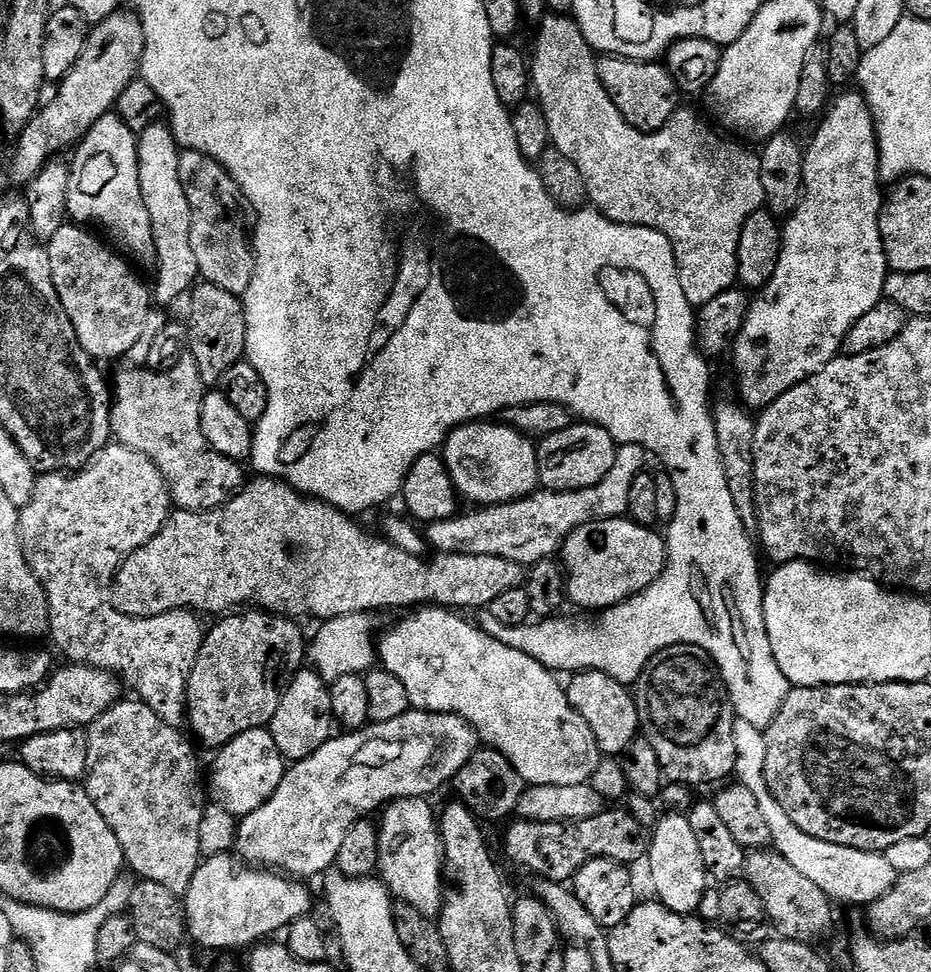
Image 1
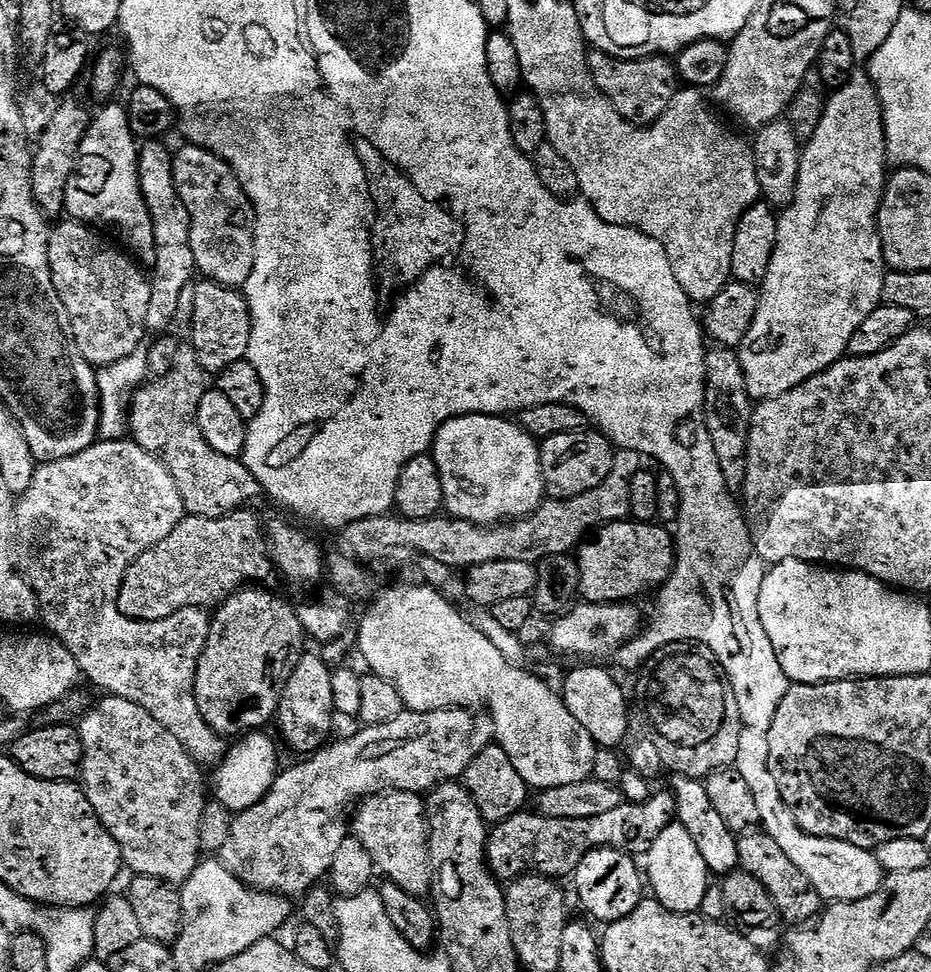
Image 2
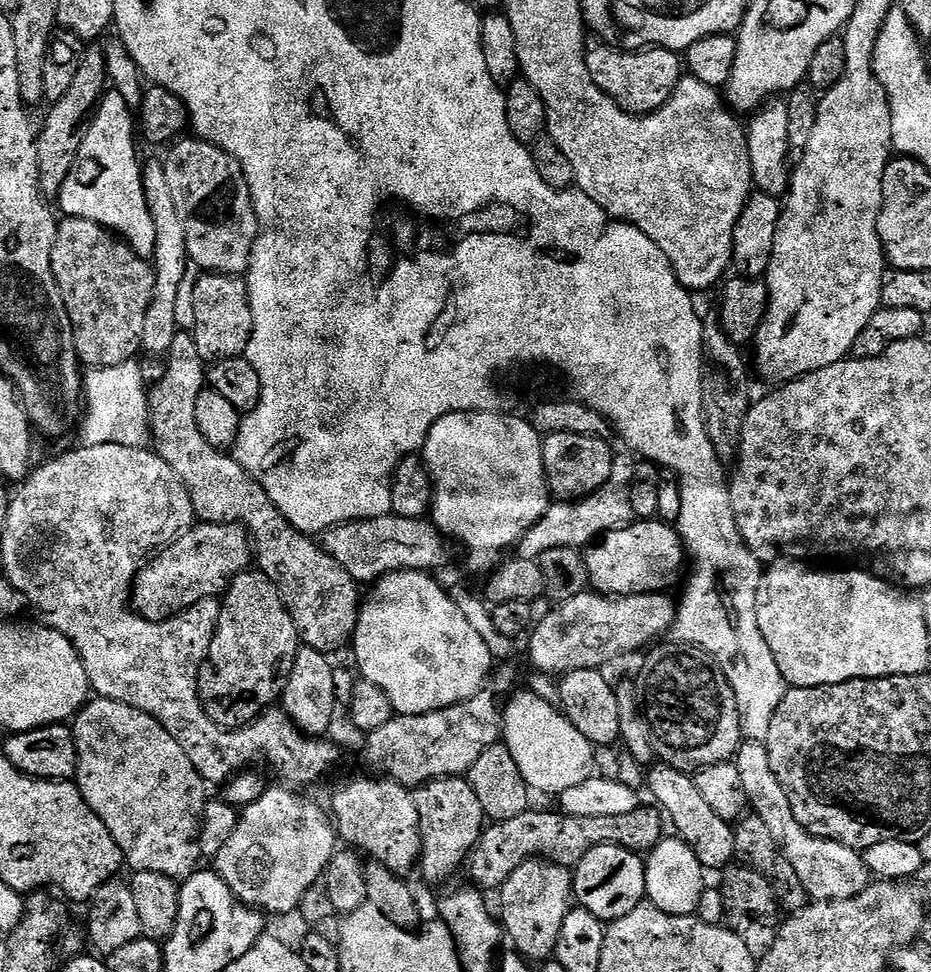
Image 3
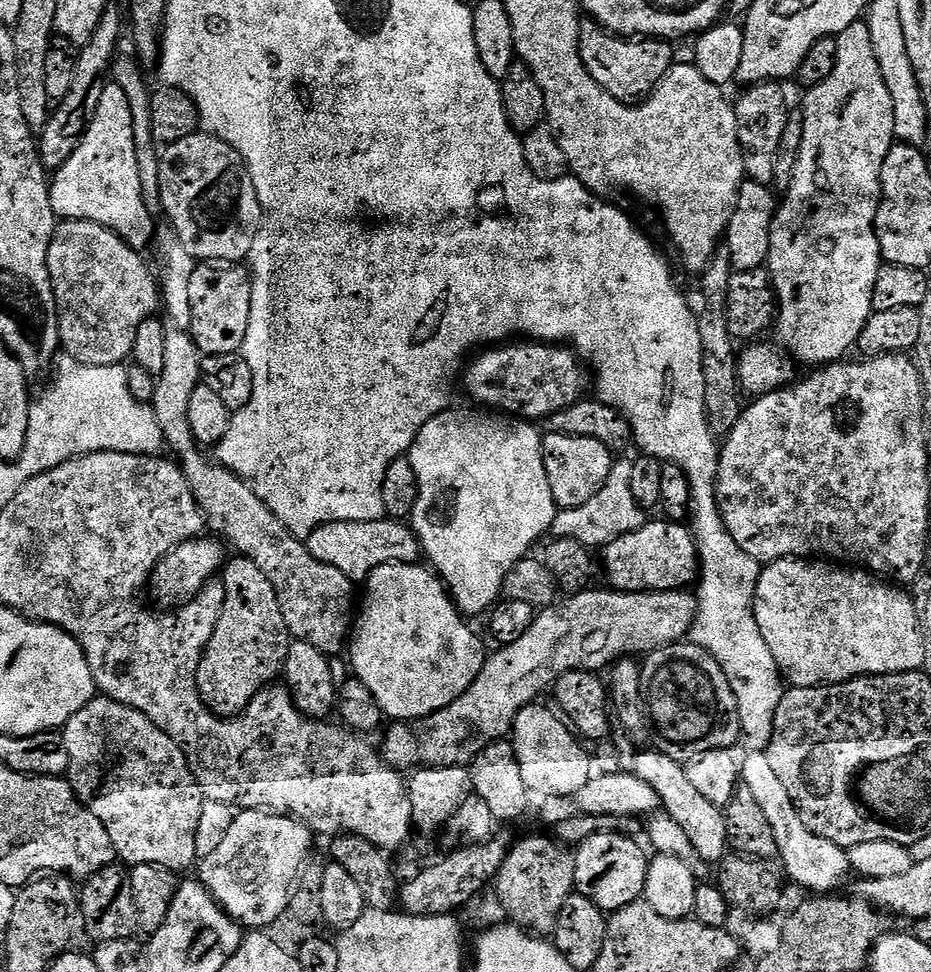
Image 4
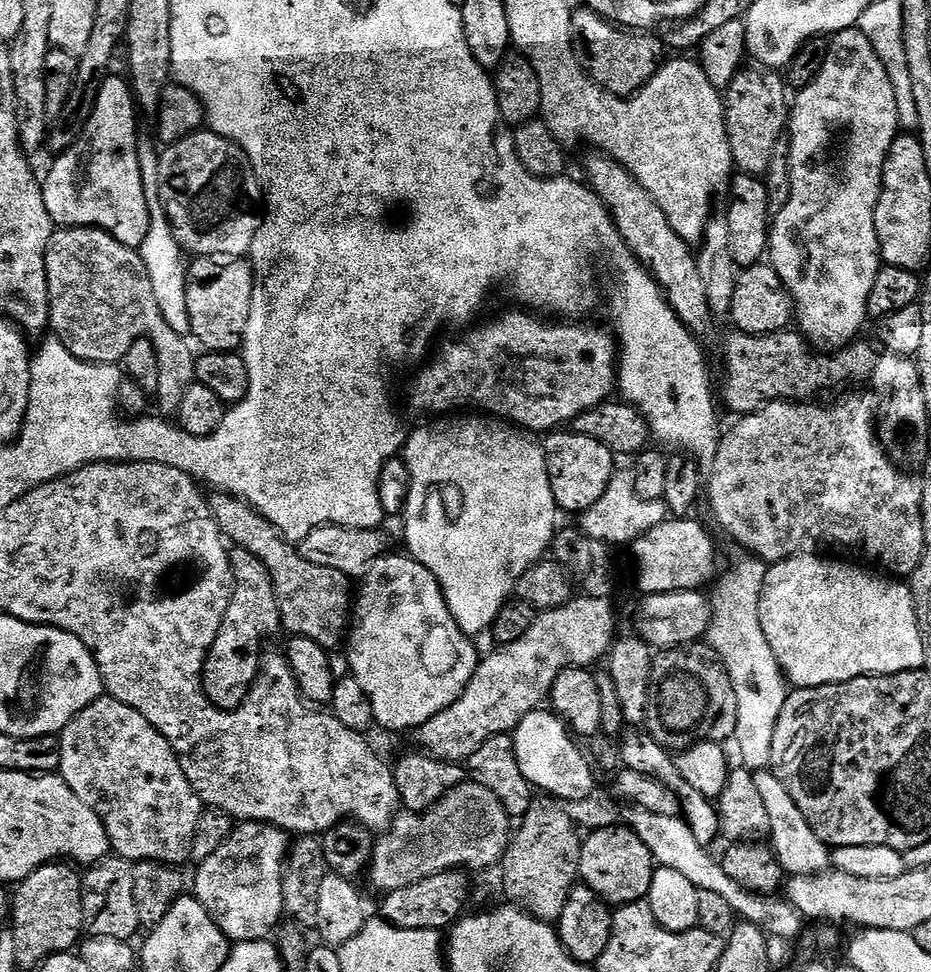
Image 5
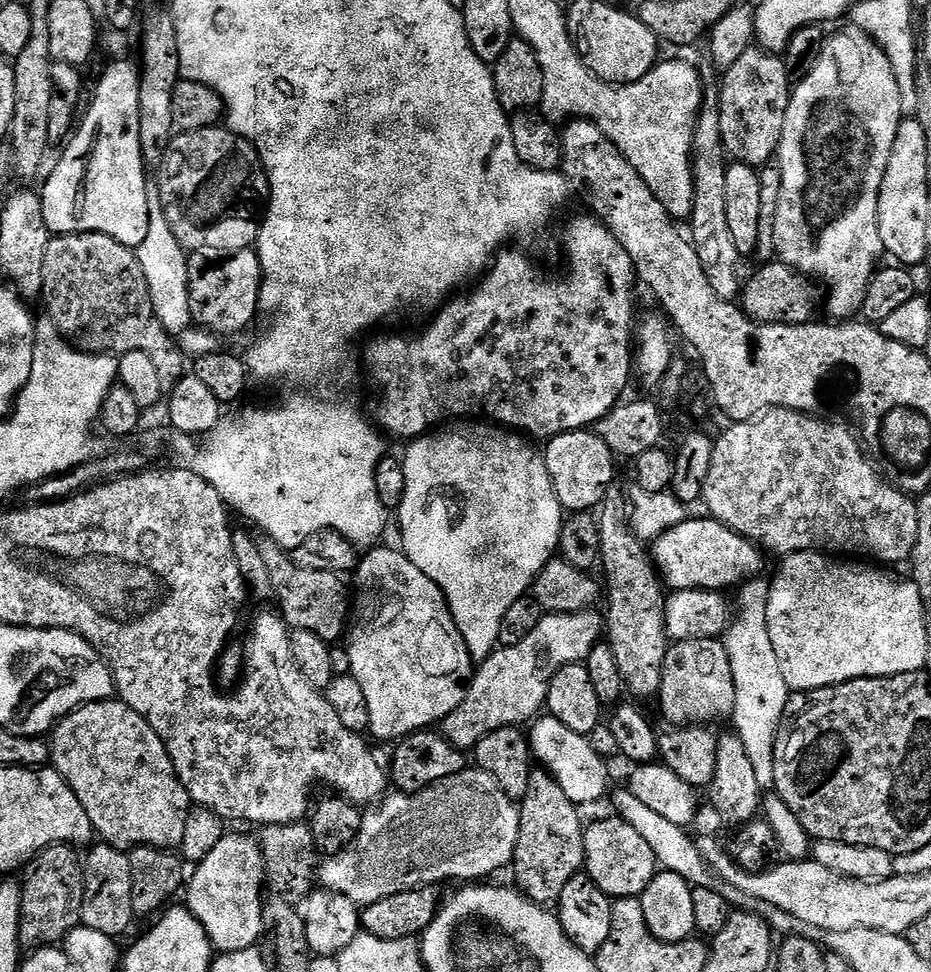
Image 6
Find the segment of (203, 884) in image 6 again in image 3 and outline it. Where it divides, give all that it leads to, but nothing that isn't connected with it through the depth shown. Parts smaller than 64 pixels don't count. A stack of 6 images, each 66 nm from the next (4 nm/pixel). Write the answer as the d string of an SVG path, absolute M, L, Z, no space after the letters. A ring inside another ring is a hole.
M288 786L269 787L261 796L240 812L238 826L234 826L234 834L230 834L226 846L218 850L214 858L214 870L230 886L230 890L250 908L265 914L271 912L295 913L300 907L302 898L310 886L321 883L328 863L338 851L338 833L336 825L312 800L299 796L299 791Z

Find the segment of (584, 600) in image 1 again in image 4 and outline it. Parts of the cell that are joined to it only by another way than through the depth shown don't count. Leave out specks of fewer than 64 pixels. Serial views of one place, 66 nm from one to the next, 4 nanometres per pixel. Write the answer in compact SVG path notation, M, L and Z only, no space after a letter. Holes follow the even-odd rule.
M659 519L653 524L646 522L638 530L622 534L604 545L604 572L615 591L678 592L697 583L698 557L691 527L684 522Z

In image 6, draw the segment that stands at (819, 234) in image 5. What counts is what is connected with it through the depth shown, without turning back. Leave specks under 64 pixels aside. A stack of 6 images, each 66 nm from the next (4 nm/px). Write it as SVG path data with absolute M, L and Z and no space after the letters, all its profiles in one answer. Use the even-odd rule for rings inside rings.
M848 30L845 36L825 39L822 58L818 58L818 66L806 74L791 89L786 110L786 122L782 122L782 138L780 149L776 151L775 163L779 165L782 176L782 190L778 195L778 210L774 219L774 242L779 263L787 264L802 276L819 282L826 289L826 312L833 321L844 322L855 317L862 306L862 298L866 298L868 283L872 273L877 271L881 263L880 256L884 252L882 238L878 234L878 194L882 190L882 178L886 174L886 162L890 162L890 150L894 147L894 134L898 134L899 118L896 117L896 100L899 98L898 82L894 82L894 70L890 70L890 58L875 44L870 37L859 30Z

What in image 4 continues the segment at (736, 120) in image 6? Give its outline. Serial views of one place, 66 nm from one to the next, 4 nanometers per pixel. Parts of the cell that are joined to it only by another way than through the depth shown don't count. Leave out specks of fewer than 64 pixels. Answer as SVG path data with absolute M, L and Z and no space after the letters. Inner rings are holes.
M765 82L743 89L740 97L735 97L734 107L738 118L738 142L744 155L744 175L759 184L771 185L774 180L774 158L785 133L790 106L779 83Z

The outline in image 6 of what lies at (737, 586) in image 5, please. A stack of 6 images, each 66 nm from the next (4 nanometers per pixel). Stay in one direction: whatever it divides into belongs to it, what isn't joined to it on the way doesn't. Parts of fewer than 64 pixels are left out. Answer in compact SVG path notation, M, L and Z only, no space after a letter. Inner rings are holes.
M764 578L745 580L739 585L740 608L738 604L738 611L722 637L724 649L730 658L730 670L734 674L736 687L734 731L742 738L742 746L746 746L746 755L754 766L754 775L758 778L761 790L771 789L774 785L774 746L790 695L786 678L782 678L778 670L778 657L774 655L770 630L766 626L768 585L769 581Z

